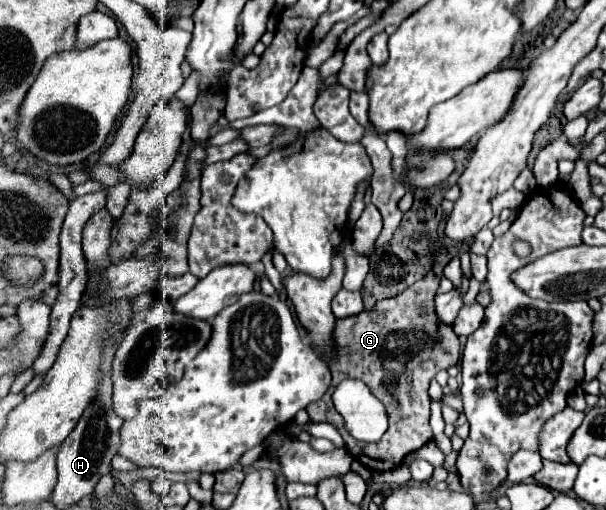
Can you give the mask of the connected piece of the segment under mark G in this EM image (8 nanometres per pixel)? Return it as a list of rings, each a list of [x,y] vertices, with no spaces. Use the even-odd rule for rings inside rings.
[[[433,270],[413,286],[405,288],[401,294],[393,298],[379,300],[371,310],[361,312],[359,316],[349,316],[337,320],[333,328],[333,384],[329,392],[317,404],[309,404],[307,414],[309,422],[331,422],[339,428],[343,442],[347,446],[347,452],[359,460],[363,466],[375,472],[387,472],[395,470],[405,454],[421,448],[431,440],[431,428],[429,428],[429,382],[439,370],[447,370],[457,364],[459,360],[459,338],[455,336],[453,328],[445,328],[445,324],[437,324],[437,316],[433,316],[433,298],[439,288],[439,278],[433,274]],[[385,360],[397,360],[397,368],[405,368],[403,372],[397,372],[393,382],[389,382],[389,370],[385,366]],[[345,378],[361,378],[369,386],[369,390],[383,402],[389,414],[389,428],[385,436],[377,444],[363,444],[359,440],[353,440],[343,430],[341,416],[337,414],[331,394],[335,386]]]

